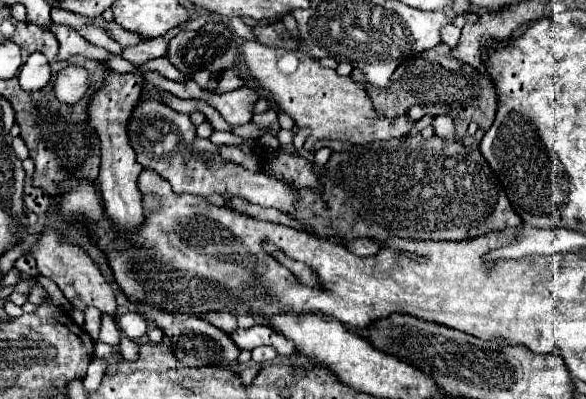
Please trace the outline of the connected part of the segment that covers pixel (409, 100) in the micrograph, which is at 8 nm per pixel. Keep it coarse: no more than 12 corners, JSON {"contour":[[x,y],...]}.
{"contour":[[443,43],[403,61],[381,91],[359,69],[375,110],[388,118],[413,105],[495,121],[497,91],[487,73],[455,59]]}

